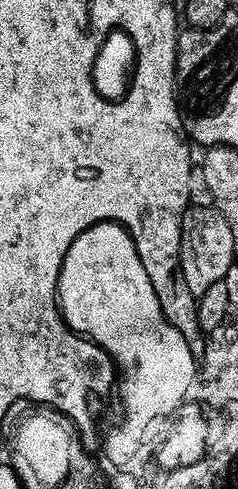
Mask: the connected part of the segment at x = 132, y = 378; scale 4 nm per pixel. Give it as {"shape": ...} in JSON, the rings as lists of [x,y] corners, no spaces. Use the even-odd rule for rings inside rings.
{"shape":[[[96,222],[75,236],[57,277],[57,304],[65,325],[106,350],[119,371],[121,419],[105,434],[104,461],[111,467],[145,441],[153,412],[176,406],[192,377],[189,351],[177,332],[162,321],[159,298],[147,280],[133,235],[118,222]]]}

